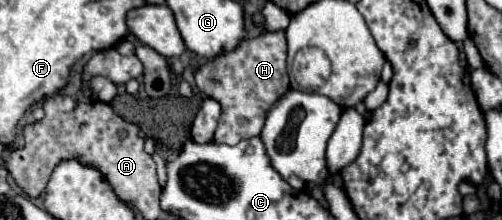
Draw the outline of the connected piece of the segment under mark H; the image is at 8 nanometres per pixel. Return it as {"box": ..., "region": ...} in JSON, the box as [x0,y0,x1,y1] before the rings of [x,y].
{"box":[194,32,290,146],"region":[[[268,32],[258,38],[244,40],[234,50],[224,52],[200,66],[194,78],[200,92],[222,104],[222,116],[214,134],[216,144],[234,146],[244,138],[260,136],[266,112],[274,100],[290,88],[286,72],[286,34]]]}

